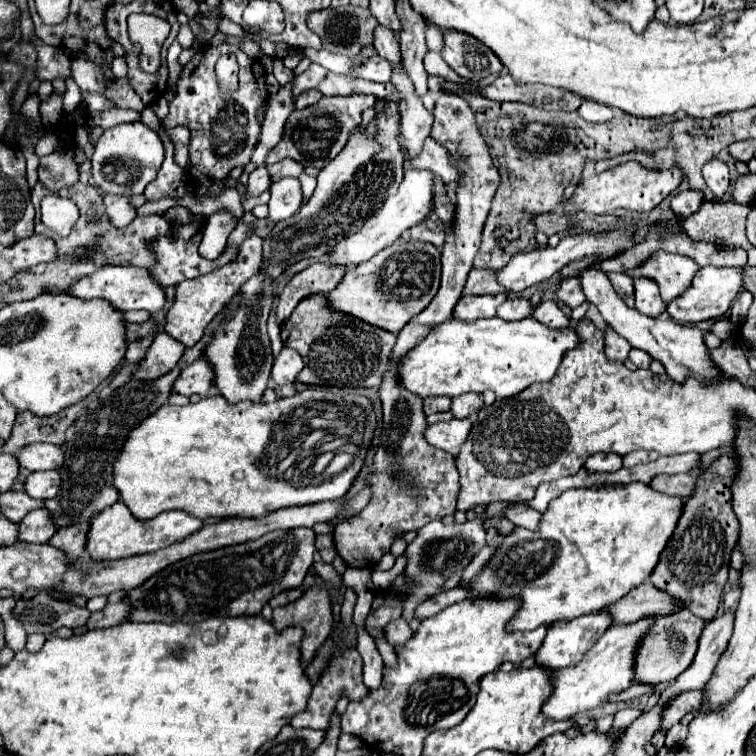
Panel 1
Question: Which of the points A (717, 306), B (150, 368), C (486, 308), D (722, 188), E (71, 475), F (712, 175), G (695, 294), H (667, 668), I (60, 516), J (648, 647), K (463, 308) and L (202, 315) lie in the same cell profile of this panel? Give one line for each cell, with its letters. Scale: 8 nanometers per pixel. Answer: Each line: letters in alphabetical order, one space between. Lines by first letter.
A G
B
C K
D F
E I
H J
L

